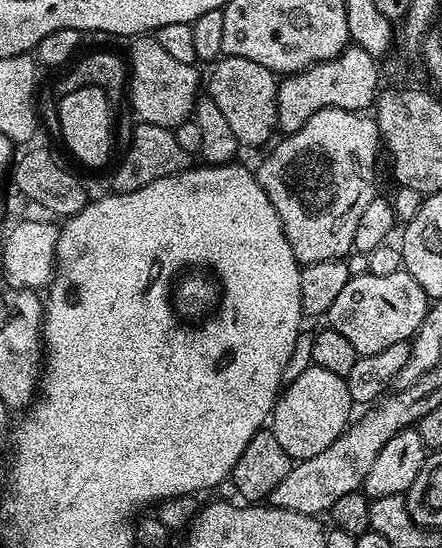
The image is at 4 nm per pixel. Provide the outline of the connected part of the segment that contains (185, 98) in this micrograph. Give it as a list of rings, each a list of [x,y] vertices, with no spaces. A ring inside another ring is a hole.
[[[151,34],[135,36],[129,43],[132,44],[128,47],[126,59],[130,64],[130,99],[132,95],[135,118],[141,123],[173,129],[193,118],[196,101],[202,91],[202,75],[195,71],[197,68],[167,55]]]

